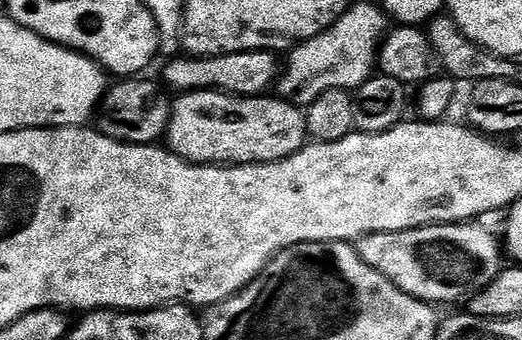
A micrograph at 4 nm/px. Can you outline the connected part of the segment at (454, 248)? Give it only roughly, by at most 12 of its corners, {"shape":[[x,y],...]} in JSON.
{"shape":[[482,223],[369,233],[356,248],[400,291],[465,302],[504,268]]}

